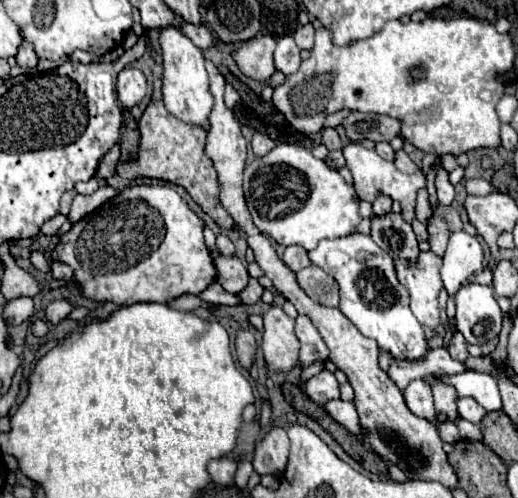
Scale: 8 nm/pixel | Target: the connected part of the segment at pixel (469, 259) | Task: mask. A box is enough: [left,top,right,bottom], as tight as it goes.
[441,232,483,296]

